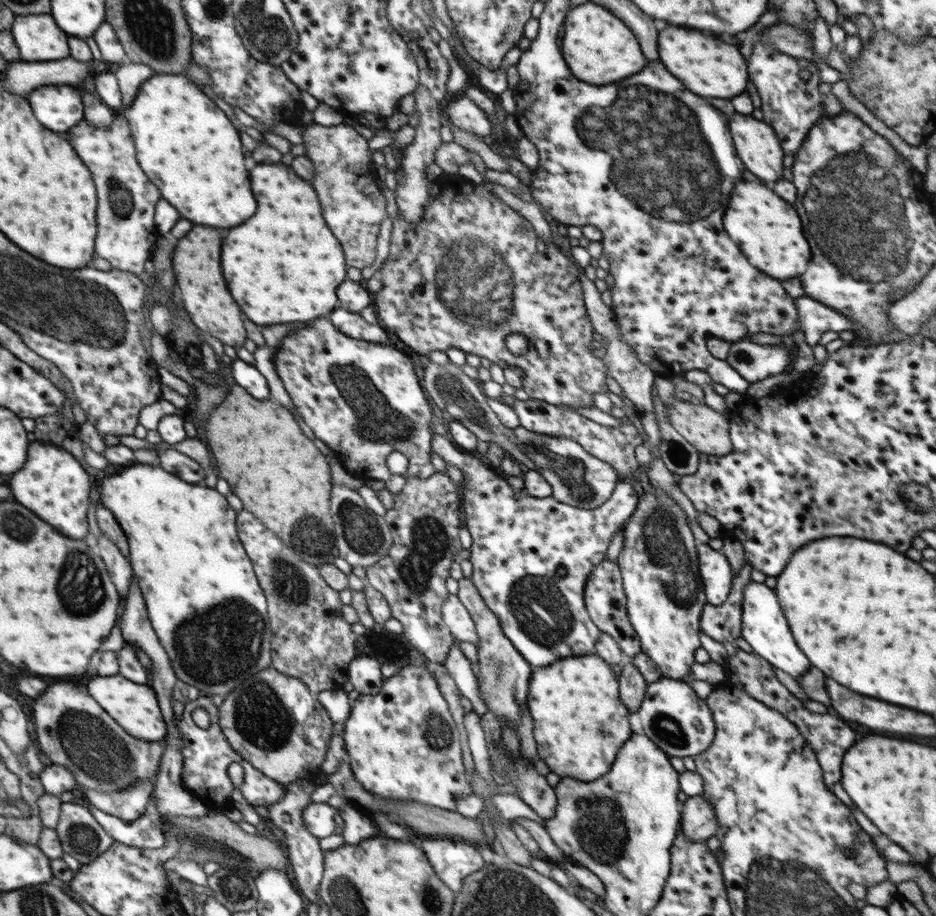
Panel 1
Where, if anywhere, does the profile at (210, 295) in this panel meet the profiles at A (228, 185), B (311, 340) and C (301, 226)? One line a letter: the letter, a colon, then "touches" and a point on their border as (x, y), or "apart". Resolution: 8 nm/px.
A: touches (208, 226)
B: apart
C: touches (226, 281)

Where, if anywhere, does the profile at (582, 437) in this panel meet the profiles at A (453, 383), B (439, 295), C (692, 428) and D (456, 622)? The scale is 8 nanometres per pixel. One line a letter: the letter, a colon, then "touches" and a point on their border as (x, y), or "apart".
A: touches (577, 443)
B: touches (550, 403)
C: apart
D: apart

